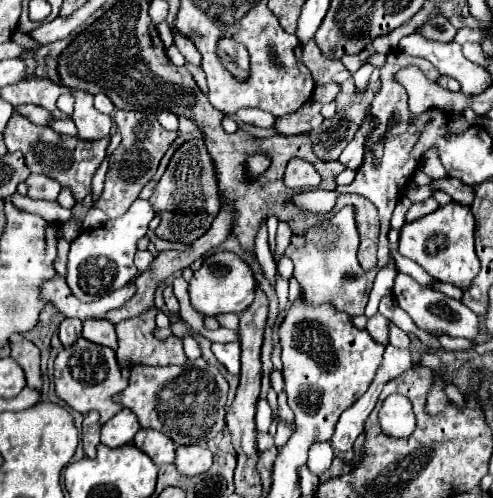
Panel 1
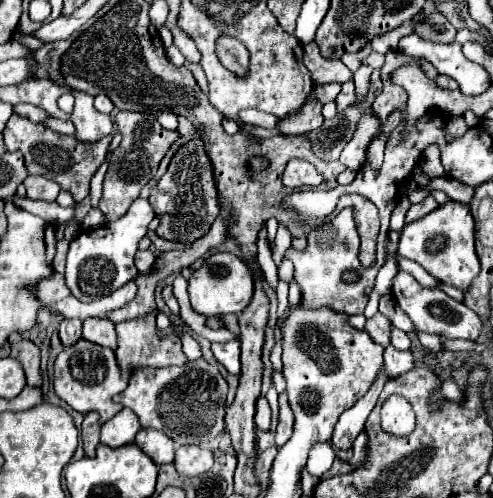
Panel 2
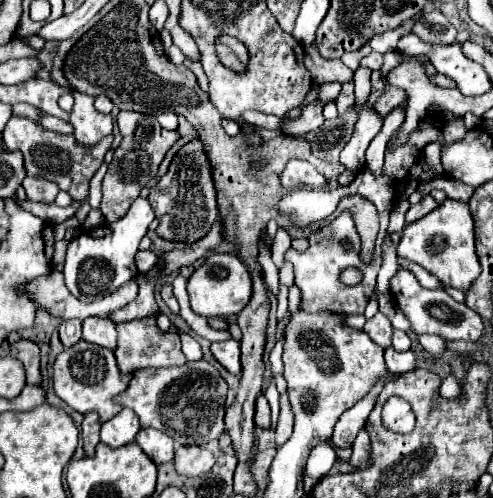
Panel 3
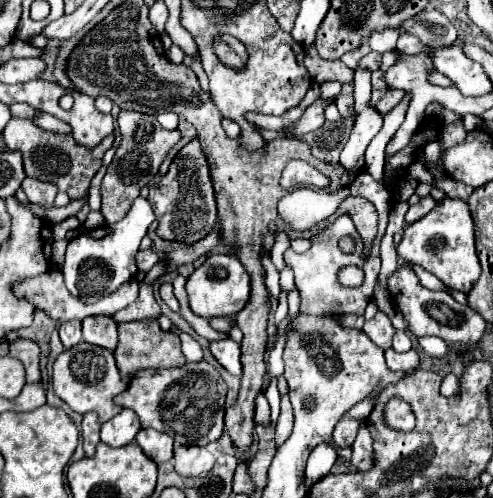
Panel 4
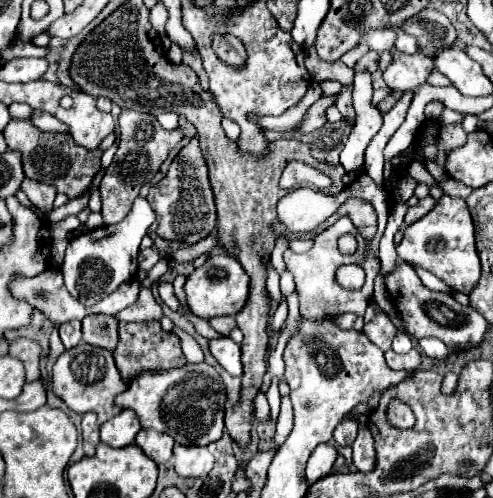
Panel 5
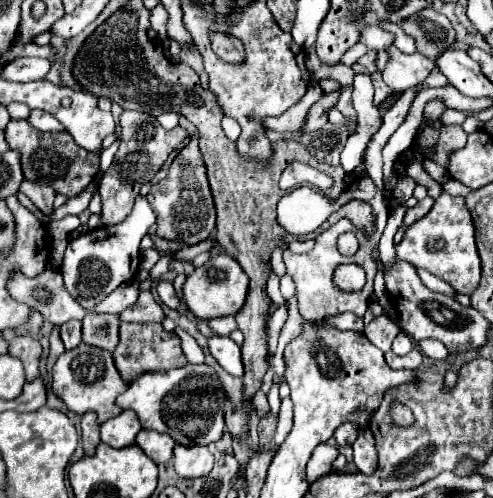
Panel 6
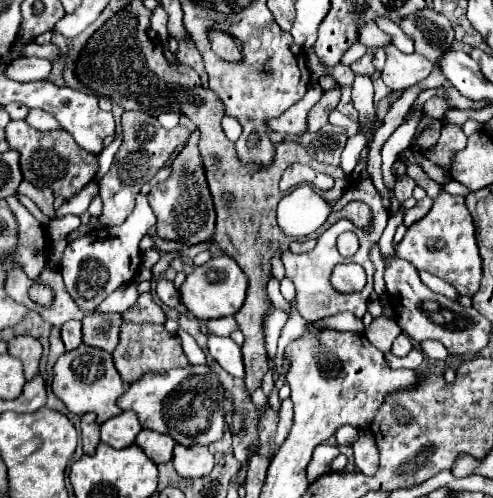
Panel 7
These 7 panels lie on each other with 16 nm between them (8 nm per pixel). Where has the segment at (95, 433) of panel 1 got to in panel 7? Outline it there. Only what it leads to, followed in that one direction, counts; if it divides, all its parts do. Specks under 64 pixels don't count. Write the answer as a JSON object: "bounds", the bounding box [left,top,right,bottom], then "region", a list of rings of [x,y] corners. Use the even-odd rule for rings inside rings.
{"bounds":[80,412,100,454],"region":[[[88,412],[88,414],[82,416],[80,436],[82,436],[84,454],[94,454],[96,446],[100,444],[100,426],[96,422],[96,414],[94,412]]]}

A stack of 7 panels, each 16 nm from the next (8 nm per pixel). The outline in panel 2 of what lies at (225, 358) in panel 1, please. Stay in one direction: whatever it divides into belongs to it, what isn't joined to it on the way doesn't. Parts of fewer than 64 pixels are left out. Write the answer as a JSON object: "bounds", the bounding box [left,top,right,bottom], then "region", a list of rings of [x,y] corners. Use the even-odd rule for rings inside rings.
{"bounds":[212,340,240,376],"region":[[[238,340],[212,344],[212,354],[230,374],[236,374],[236,376],[240,374],[240,342]]]}

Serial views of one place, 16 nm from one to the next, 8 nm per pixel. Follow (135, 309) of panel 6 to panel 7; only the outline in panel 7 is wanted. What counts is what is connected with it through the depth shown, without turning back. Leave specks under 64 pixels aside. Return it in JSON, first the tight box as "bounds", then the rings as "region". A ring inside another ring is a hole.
{"bounds":[122,292,166,324],"region":[[[148,292],[138,296],[136,304],[130,306],[122,316],[126,322],[152,322],[152,324],[164,324],[166,322],[166,314],[152,300],[152,296]]]}

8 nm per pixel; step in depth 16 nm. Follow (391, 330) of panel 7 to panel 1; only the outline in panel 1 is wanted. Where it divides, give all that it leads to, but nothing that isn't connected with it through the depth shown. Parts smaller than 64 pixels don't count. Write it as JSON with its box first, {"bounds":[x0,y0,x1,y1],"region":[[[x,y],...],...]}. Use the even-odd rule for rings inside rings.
{"bounds":[366,312,390,346],"region":[[[380,312],[374,314],[372,318],[368,318],[368,322],[366,322],[366,330],[370,332],[370,336],[382,346],[388,346],[388,326],[390,326],[390,320],[386,316],[382,316]]]}

